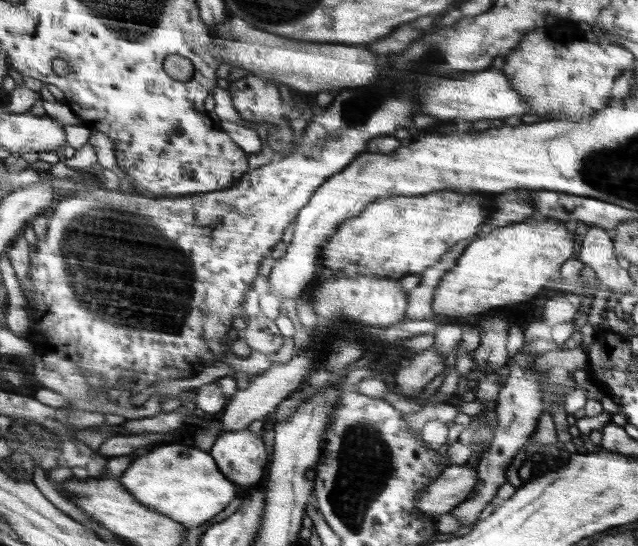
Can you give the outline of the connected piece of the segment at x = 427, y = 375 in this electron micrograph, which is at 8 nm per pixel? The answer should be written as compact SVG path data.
M434 346L415 355L409 366L402 367L395 376L394 392L409 400L411 395L422 392L425 385L445 369L445 360Z

